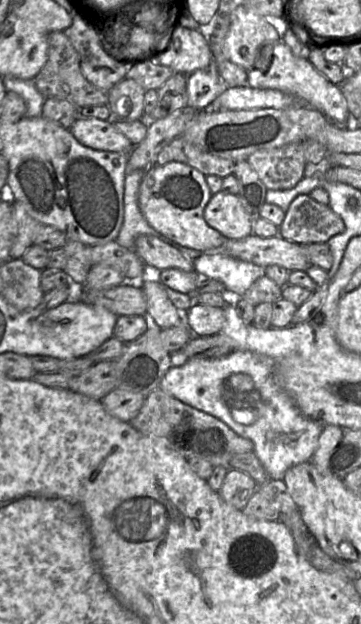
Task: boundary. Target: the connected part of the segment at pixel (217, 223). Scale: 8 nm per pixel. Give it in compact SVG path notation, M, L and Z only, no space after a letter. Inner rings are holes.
M212 194L204 209L204 219L225 239L242 239L253 233L255 218L244 208L238 194Z

